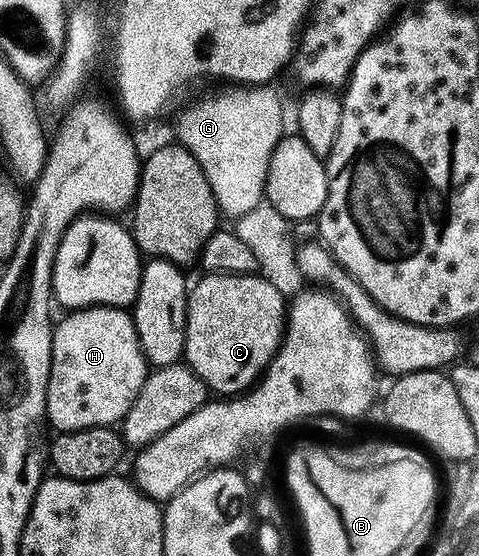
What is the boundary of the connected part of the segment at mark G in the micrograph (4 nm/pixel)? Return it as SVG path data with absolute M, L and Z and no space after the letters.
M265 84L221 89L225 90L187 107L178 116L176 141L199 160L211 184L218 211L236 220L251 212L266 197L268 164L283 137L281 98Z

